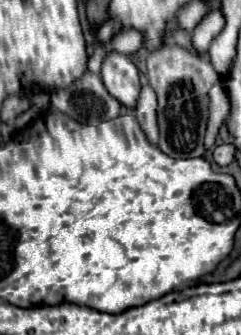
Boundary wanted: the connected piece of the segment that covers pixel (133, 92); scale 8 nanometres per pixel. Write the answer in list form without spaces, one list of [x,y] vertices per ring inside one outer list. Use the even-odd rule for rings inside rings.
[[[111,50],[103,60],[101,78],[107,92],[111,92],[111,96],[115,96],[121,104],[129,108],[137,104],[141,84],[137,66],[129,60],[129,56]]]

